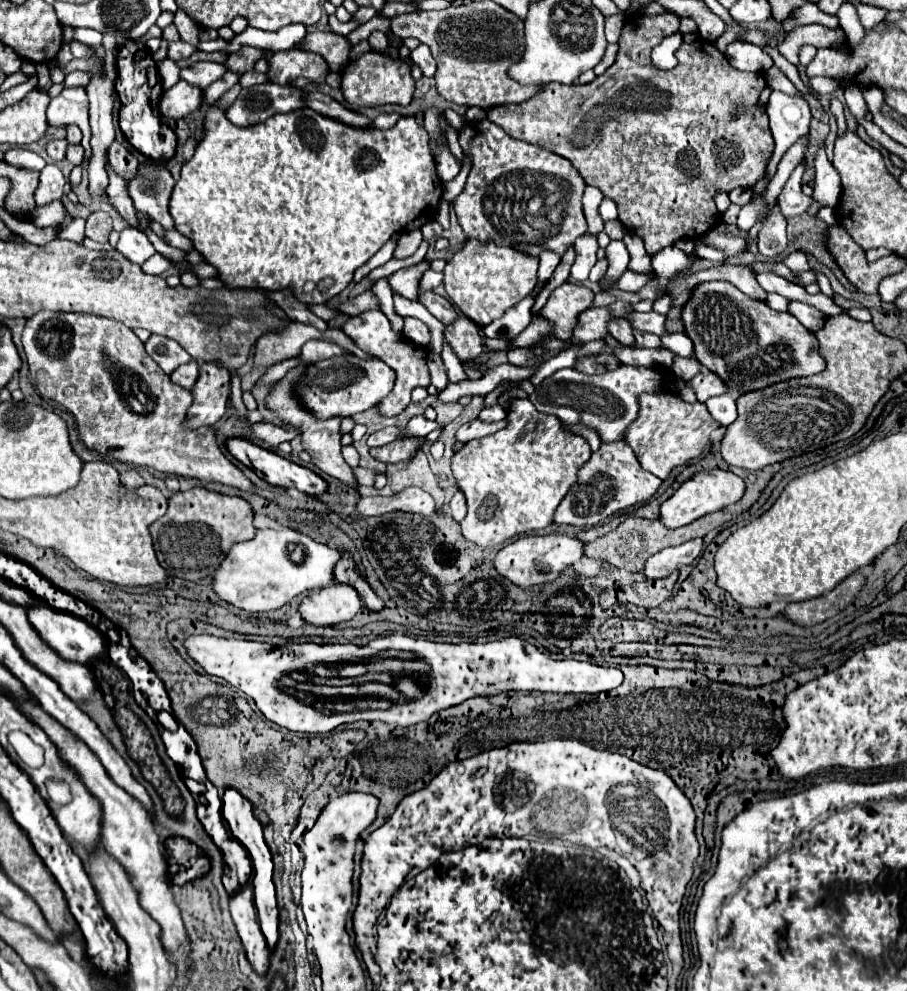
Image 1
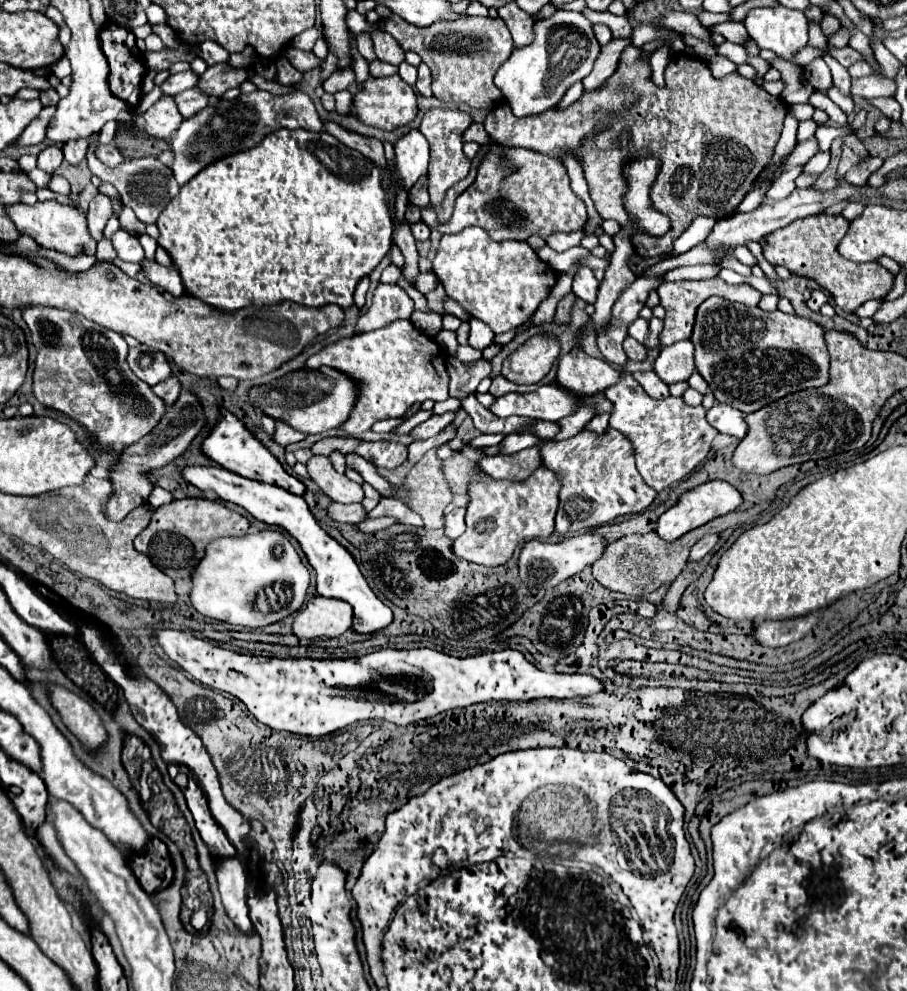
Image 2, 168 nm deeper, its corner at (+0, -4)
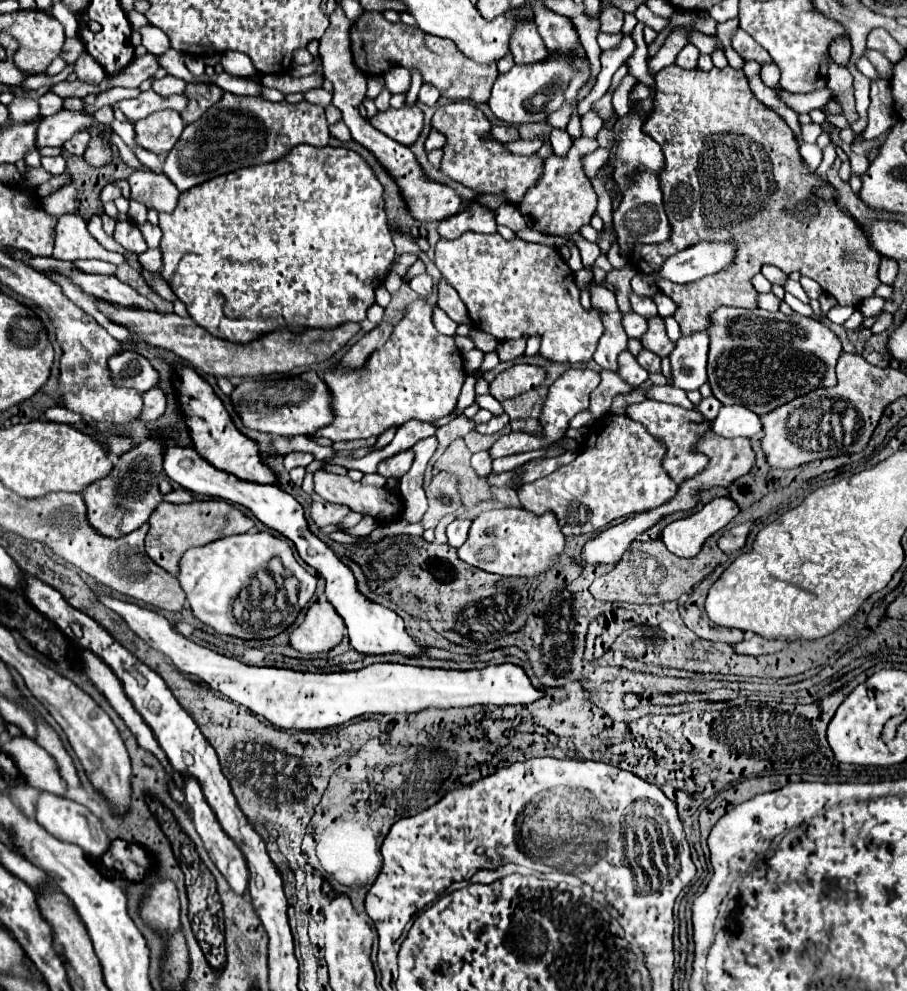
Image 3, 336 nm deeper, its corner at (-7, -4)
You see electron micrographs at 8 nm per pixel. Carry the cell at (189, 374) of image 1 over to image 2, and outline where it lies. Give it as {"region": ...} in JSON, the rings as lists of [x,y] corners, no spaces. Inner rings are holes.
{"region":[[[171,376],[171,378],[155,384],[153,390],[155,390],[155,394],[157,394],[167,406],[171,406],[171,404],[177,400],[179,392],[181,392],[181,384],[179,384],[179,380],[177,380],[175,376]]]}

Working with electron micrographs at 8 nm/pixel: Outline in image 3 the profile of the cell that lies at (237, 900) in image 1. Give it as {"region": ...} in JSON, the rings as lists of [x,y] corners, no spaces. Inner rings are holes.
{"region":[[[186,776],[184,794],[186,794],[186,804],[188,804],[188,808],[192,810],[194,826],[196,826],[196,830],[198,830],[202,842],[204,842],[204,848],[208,850],[208,854],[210,854],[212,862],[216,864],[216,868],[218,868],[218,870],[222,872],[222,876],[228,880],[230,888],[232,888],[238,896],[242,896],[242,894],[246,892],[246,888],[248,888],[248,866],[246,866],[246,860],[244,860],[244,856],[242,856],[240,848],[236,846],[236,842],[234,842],[234,840],[222,830],[222,826],[218,824],[216,814],[214,814],[212,808],[208,806],[208,802],[206,802],[202,790],[200,790],[200,784],[196,782],[194,776]]]}

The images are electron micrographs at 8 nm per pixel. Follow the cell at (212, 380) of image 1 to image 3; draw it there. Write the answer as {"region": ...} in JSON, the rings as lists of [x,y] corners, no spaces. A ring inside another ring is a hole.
{"region":[[[164,428],[162,432],[156,432],[154,436],[146,438],[130,454],[122,454],[122,458],[116,460],[114,470],[102,478],[102,482],[94,482],[94,486],[88,486],[82,496],[88,506],[88,518],[90,524],[100,532],[110,538],[124,536],[136,528],[140,528],[154,508],[162,502],[162,494],[158,490],[158,466],[162,466],[162,448],[170,446],[170,442],[176,442],[170,438],[166,432],[174,428]]]}

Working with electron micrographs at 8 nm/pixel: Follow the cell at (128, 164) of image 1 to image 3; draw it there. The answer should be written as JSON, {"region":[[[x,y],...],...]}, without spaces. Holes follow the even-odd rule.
{"region":[[[92,138],[86,152],[84,152],[84,160],[92,166],[106,166],[112,162],[112,150],[108,140],[104,138]]]}

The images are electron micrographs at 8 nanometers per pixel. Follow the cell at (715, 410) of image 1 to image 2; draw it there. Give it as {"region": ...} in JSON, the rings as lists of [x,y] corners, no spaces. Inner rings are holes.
{"region":[[[715,404],[709,412],[707,412],[707,422],[721,434],[729,434],[735,438],[743,438],[747,434],[747,422],[745,422],[745,414],[739,412],[733,406],[727,404]]]}

